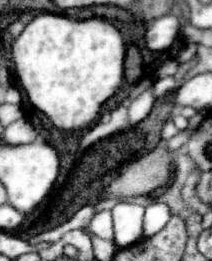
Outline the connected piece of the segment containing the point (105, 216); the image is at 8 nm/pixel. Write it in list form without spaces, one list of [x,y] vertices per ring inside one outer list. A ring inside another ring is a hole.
[[[99,211],[91,223],[89,223],[91,233],[103,239],[113,239],[113,223],[111,223],[111,211]]]

